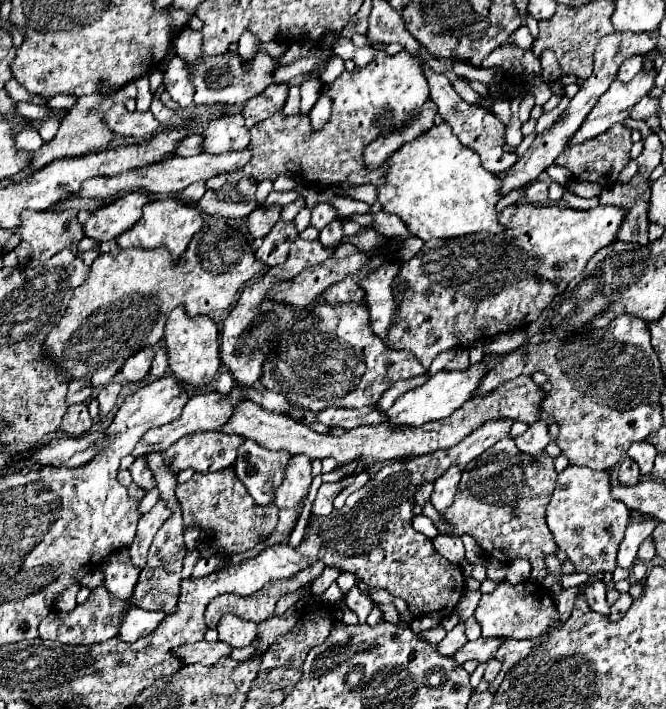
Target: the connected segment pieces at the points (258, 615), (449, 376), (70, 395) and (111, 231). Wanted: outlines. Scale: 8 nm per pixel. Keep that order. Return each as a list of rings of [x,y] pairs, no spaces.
[[[313,561],[309,567],[299,571],[295,577],[269,581],[263,589],[259,589],[257,593],[253,593],[249,597],[241,597],[241,595],[235,595],[235,593],[219,595],[207,605],[205,623],[207,623],[209,629],[215,629],[217,621],[225,613],[233,613],[241,619],[261,623],[265,619],[273,617],[275,603],[281,595],[295,593],[299,587],[303,587],[305,583],[311,583],[315,577],[319,577],[323,573],[323,569],[325,569],[325,565],[321,561]]]
[[[475,365],[475,369],[469,369],[469,371],[445,371],[445,369],[439,371],[425,385],[421,385],[419,389],[413,389],[411,393],[395,401],[395,405],[387,411],[389,423],[391,425],[423,425],[427,421],[449,417],[455,409],[459,409],[459,405],[463,405],[471,397],[483,373],[487,373],[487,369],[479,369],[479,365]]]
[[[71,381],[69,391],[67,391],[67,405],[83,403],[87,397],[93,393],[93,389],[87,385],[87,381]]]
[[[129,193],[119,197],[115,203],[97,209],[85,225],[85,235],[93,237],[95,241],[113,241],[127,229],[131,229],[139,217],[141,209],[149,203],[149,195],[145,193]]]

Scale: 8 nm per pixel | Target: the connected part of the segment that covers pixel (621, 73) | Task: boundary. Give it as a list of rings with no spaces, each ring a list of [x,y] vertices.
[[[631,55],[631,57],[627,57],[627,59],[621,63],[621,67],[619,67],[619,71],[617,71],[617,79],[619,79],[619,81],[631,81],[631,77],[633,77],[641,67],[643,67],[643,55]]]

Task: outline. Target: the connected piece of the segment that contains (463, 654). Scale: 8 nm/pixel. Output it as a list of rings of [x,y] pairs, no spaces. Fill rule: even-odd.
[[[479,637],[477,641],[467,641],[467,643],[453,655],[453,659],[455,659],[455,661],[461,661],[461,663],[465,663],[465,661],[469,661],[469,659],[473,659],[473,661],[477,661],[477,663],[485,663],[485,661],[489,661],[491,657],[495,657],[495,653],[497,653],[497,649],[501,647],[503,641],[505,641],[503,637],[491,637],[491,639]]]

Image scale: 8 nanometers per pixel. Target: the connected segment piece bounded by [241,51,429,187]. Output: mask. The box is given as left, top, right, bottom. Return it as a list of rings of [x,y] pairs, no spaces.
[[[379,51],[367,67],[343,71],[333,83],[325,83],[323,91],[333,99],[333,113],[321,129],[311,127],[309,115],[295,115],[287,119],[279,113],[249,127],[251,143],[247,149],[253,155],[241,169],[247,177],[261,183],[265,179],[275,181],[283,173],[293,173],[301,183],[325,187],[343,183],[385,185],[385,165],[377,169],[367,167],[363,161],[363,149],[375,137],[383,135],[381,131],[403,131],[411,125],[411,113],[419,113],[425,101],[429,101],[429,81],[425,77],[423,63],[407,51],[395,57],[387,57]]]

